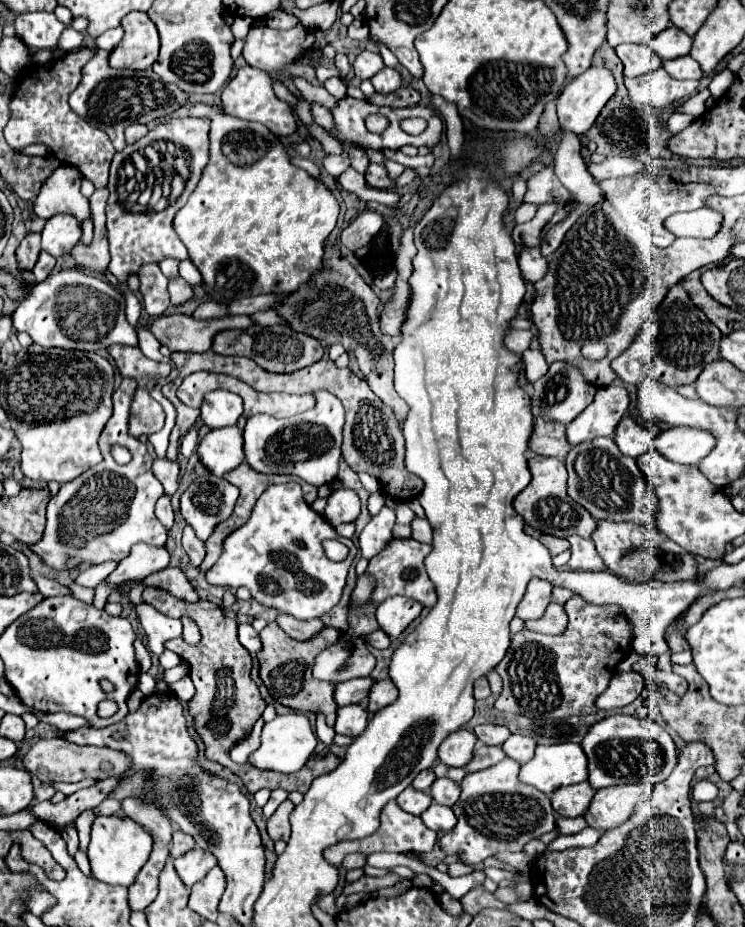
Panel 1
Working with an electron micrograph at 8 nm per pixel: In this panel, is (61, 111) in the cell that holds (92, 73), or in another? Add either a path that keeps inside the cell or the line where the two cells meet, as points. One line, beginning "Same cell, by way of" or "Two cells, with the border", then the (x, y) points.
Two cells, with the border (97, 49), (97, 53), (82, 69), (81, 83), (69, 96), (68, 103), (93, 128), (107, 134), (109, 140), (113, 143), (116, 153)

